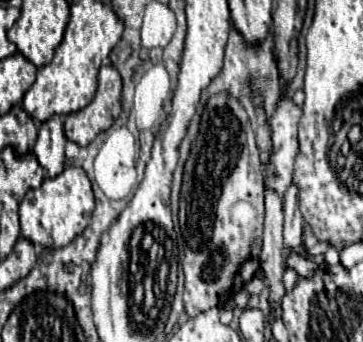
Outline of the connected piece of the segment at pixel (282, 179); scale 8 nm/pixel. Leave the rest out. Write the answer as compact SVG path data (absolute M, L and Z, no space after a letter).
M290 99L278 103L270 127L272 127L272 143L274 153L270 159L270 167L276 177L268 179L268 185L284 195L290 185L290 177L294 171L294 159L298 155L298 121L302 117L302 109L296 107Z

